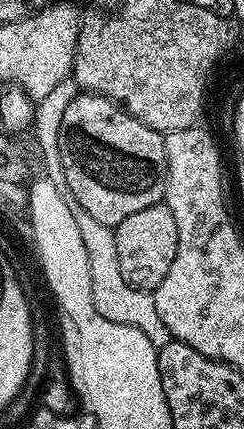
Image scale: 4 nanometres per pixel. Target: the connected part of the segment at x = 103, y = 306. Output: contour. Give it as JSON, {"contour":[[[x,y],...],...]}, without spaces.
{"contour":[[[79,206],[73,207],[73,216],[75,225],[79,225],[79,237],[83,237],[83,249],[87,249],[87,261],[91,269],[91,295],[99,317],[107,317],[107,321],[115,321],[119,325],[131,325],[135,329],[139,329],[139,333],[147,333],[147,341],[151,341],[158,349],[170,343],[169,330],[167,325],[163,325],[163,317],[159,315],[159,309],[155,309],[152,294],[135,289],[127,281],[123,281],[123,273],[119,269],[119,253],[115,253],[114,228],[99,225],[99,221],[95,221],[95,217],[91,217],[91,213],[87,213]]]}

